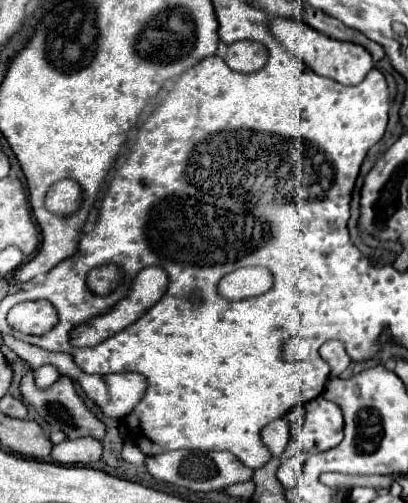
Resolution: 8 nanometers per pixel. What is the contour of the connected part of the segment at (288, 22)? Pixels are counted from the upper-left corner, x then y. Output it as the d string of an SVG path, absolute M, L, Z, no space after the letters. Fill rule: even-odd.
M273 18L273 20L267 22L267 26L269 26L271 34L289 50L289 54L293 54L299 60L303 60L319 76L331 78L331 80L335 80L339 84L355 86L373 68L371 54L363 46L353 44L353 42L343 42L343 40L329 38L329 36L313 30L311 26L307 26L303 20L295 20L295 18Z

